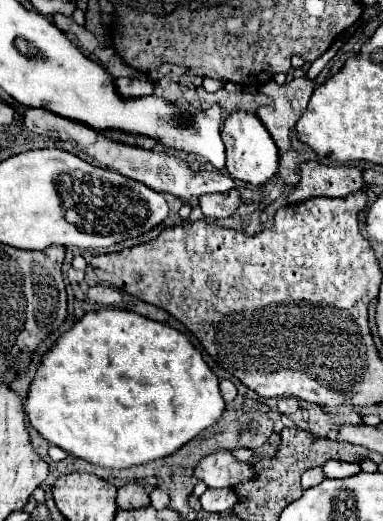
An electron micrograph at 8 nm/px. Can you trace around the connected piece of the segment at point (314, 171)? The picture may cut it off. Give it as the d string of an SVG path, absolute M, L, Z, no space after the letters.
M303 163L301 165L301 183L288 196L288 203L299 203L309 197L347 197L363 187L361 169L347 165L345 169L331 169L319 163Z

